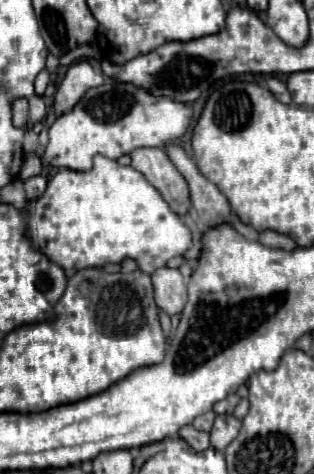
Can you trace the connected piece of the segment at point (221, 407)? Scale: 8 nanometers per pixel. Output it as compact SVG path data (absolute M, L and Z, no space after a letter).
M232 393L232 395L228 395L224 401L218 401L216 405L214 405L214 413L226 413L226 415L230 415L232 411L234 411L234 407L238 405L238 401L240 401L240 397L236 395L236 393Z

